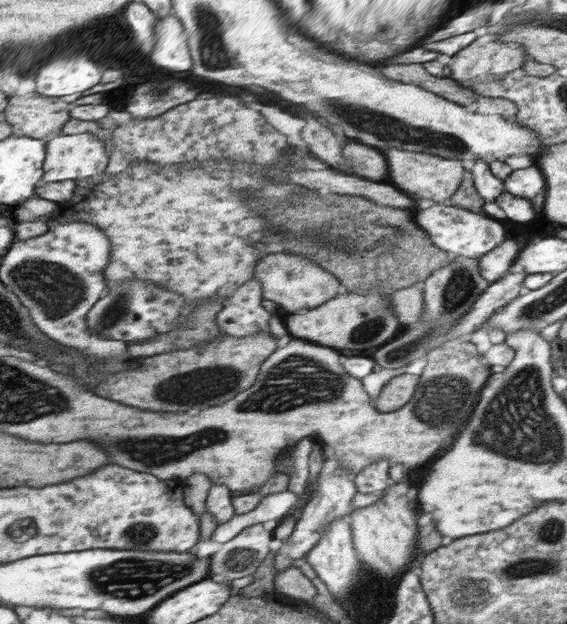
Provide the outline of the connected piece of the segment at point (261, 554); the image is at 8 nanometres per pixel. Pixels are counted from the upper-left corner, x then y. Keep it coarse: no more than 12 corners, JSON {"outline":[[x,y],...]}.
{"outline":[[244,528],[211,556],[211,576],[252,575],[272,532]]}

